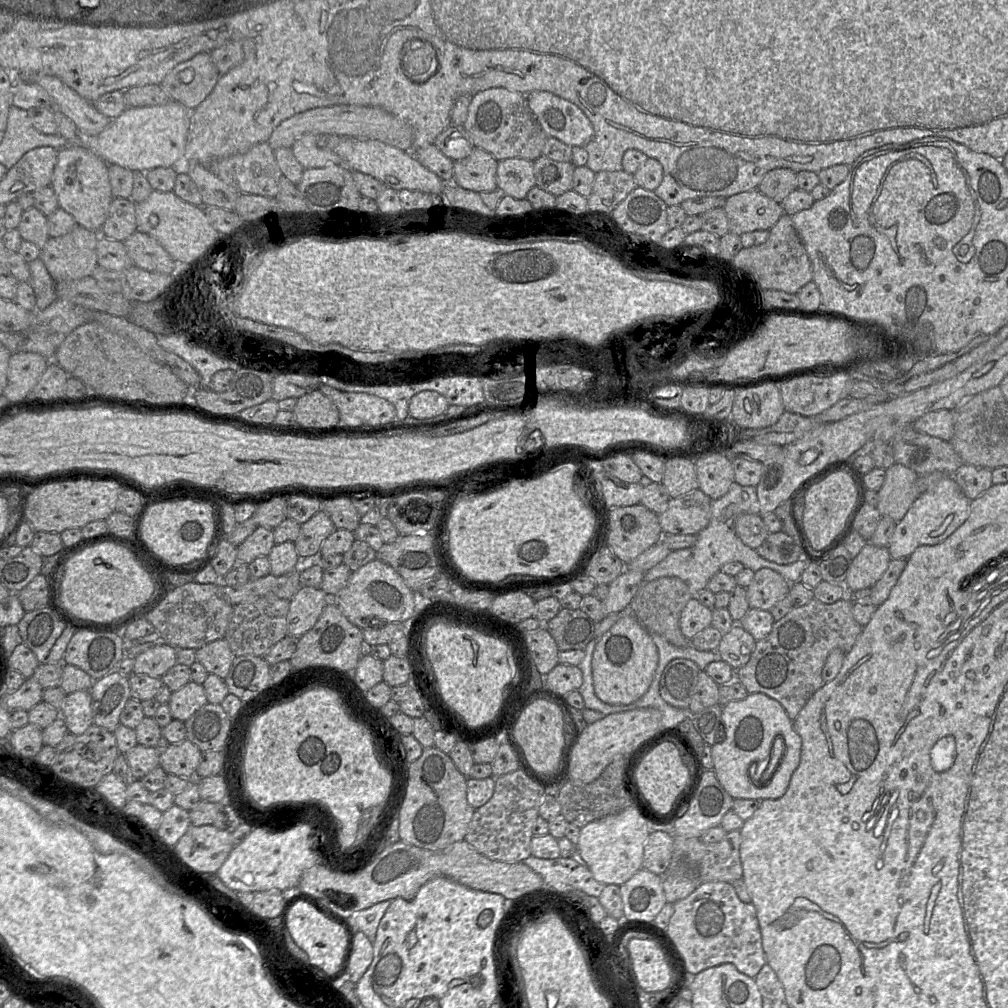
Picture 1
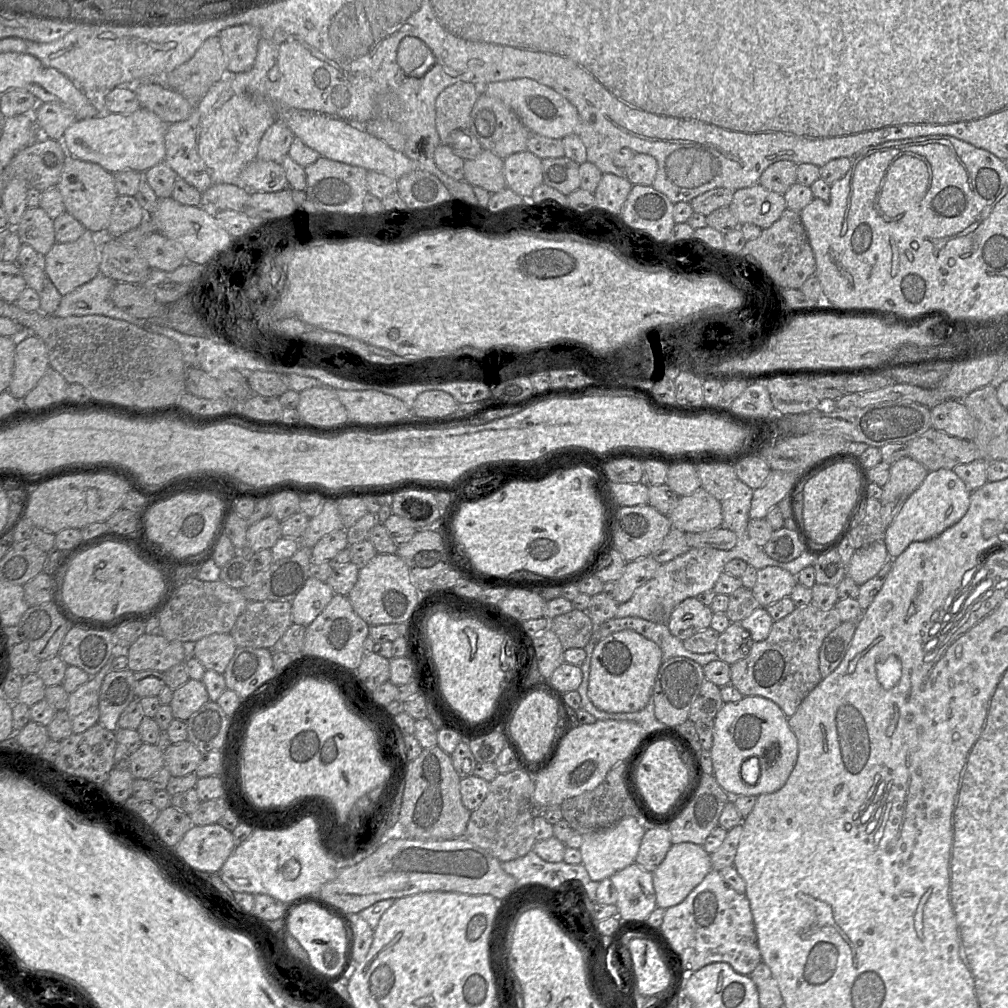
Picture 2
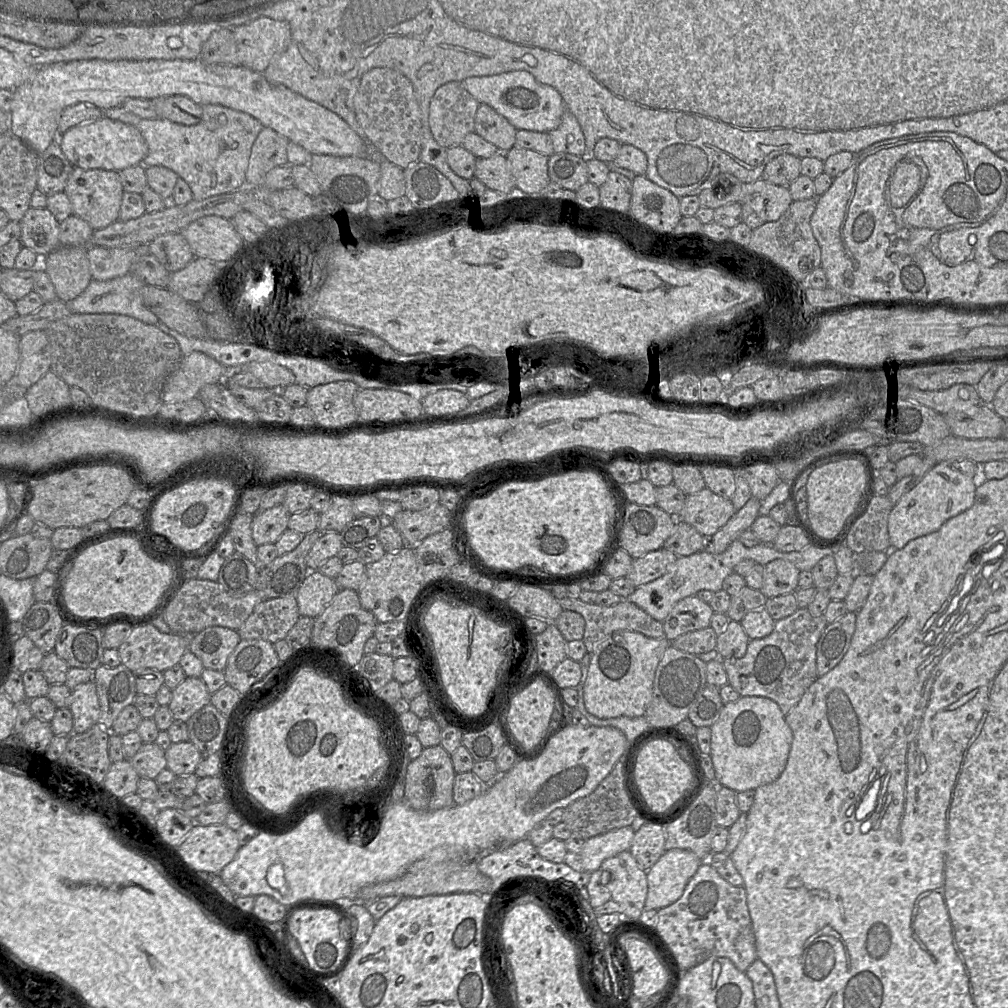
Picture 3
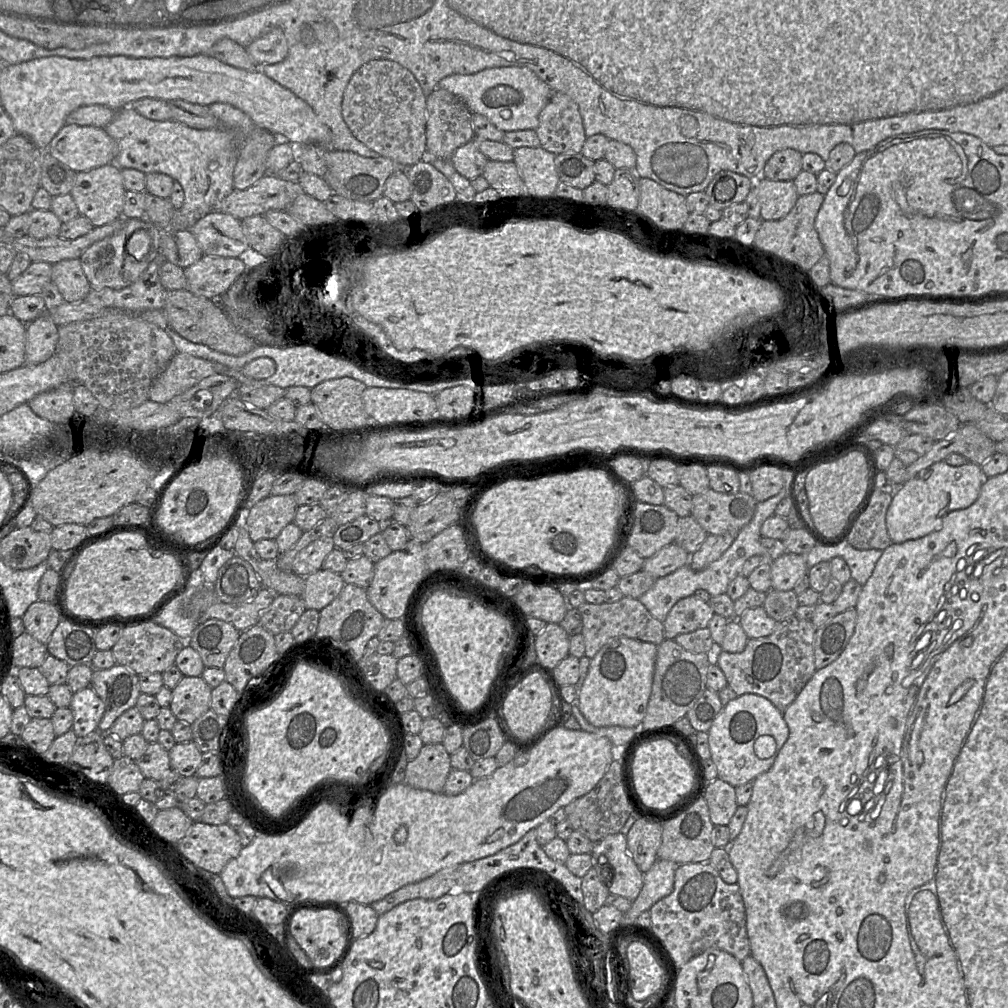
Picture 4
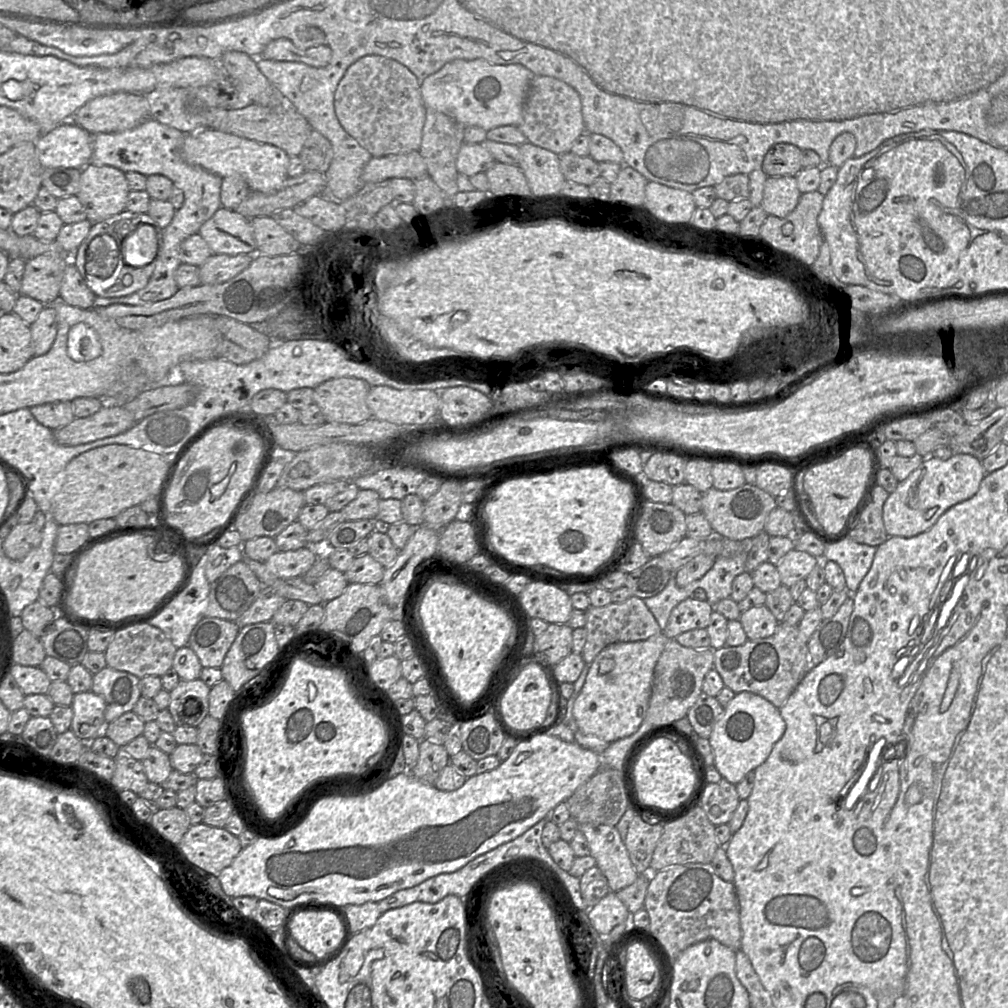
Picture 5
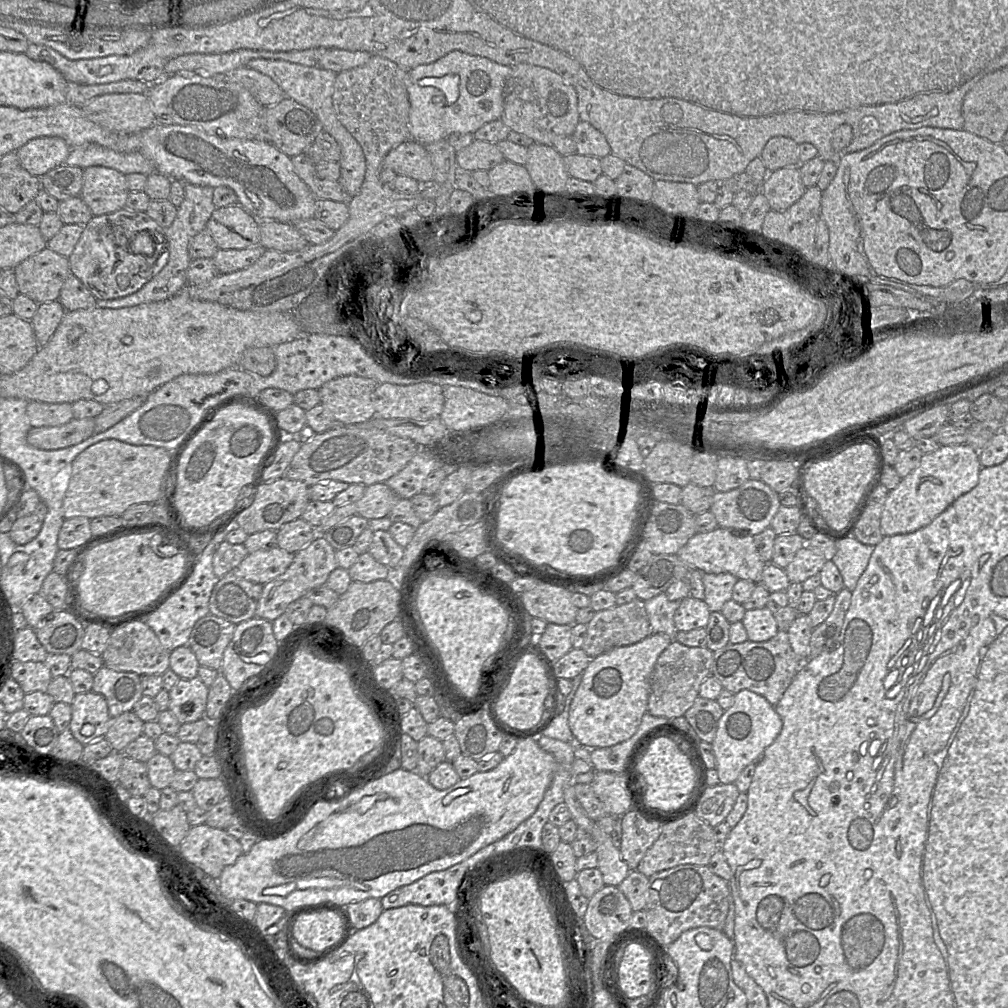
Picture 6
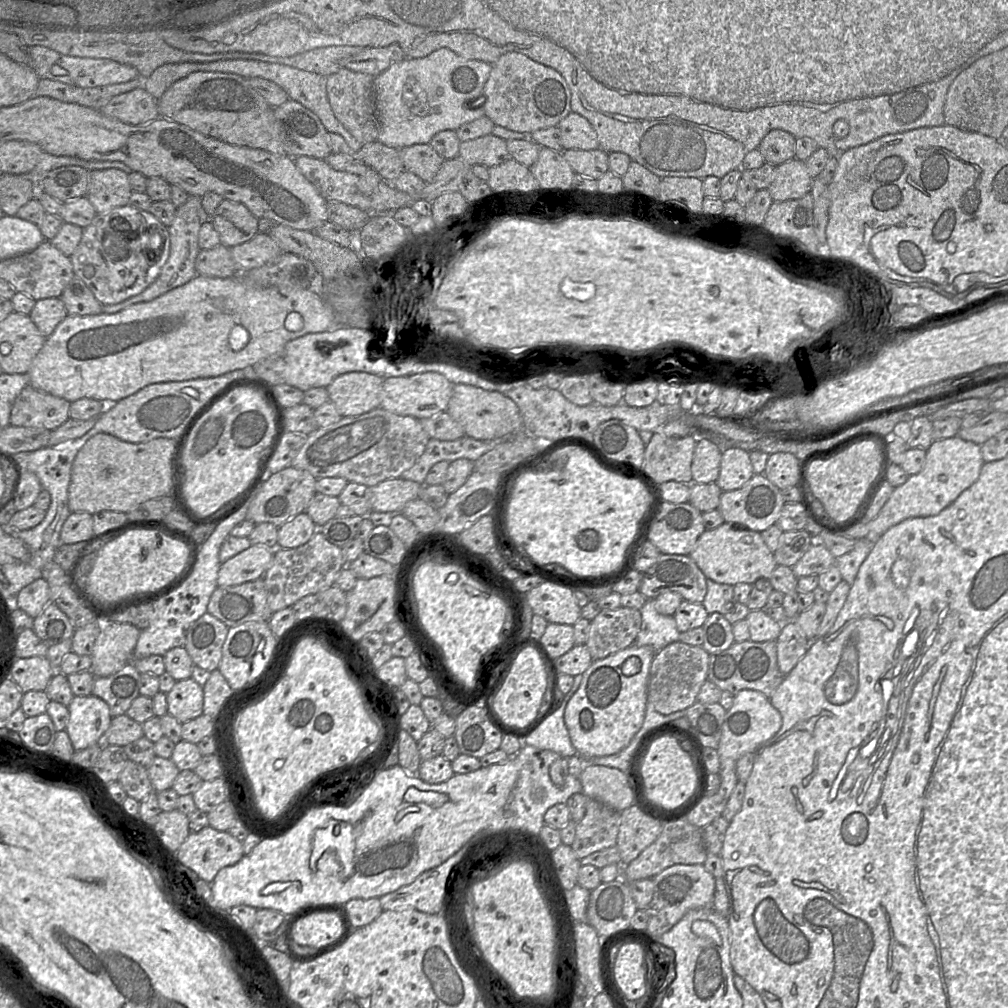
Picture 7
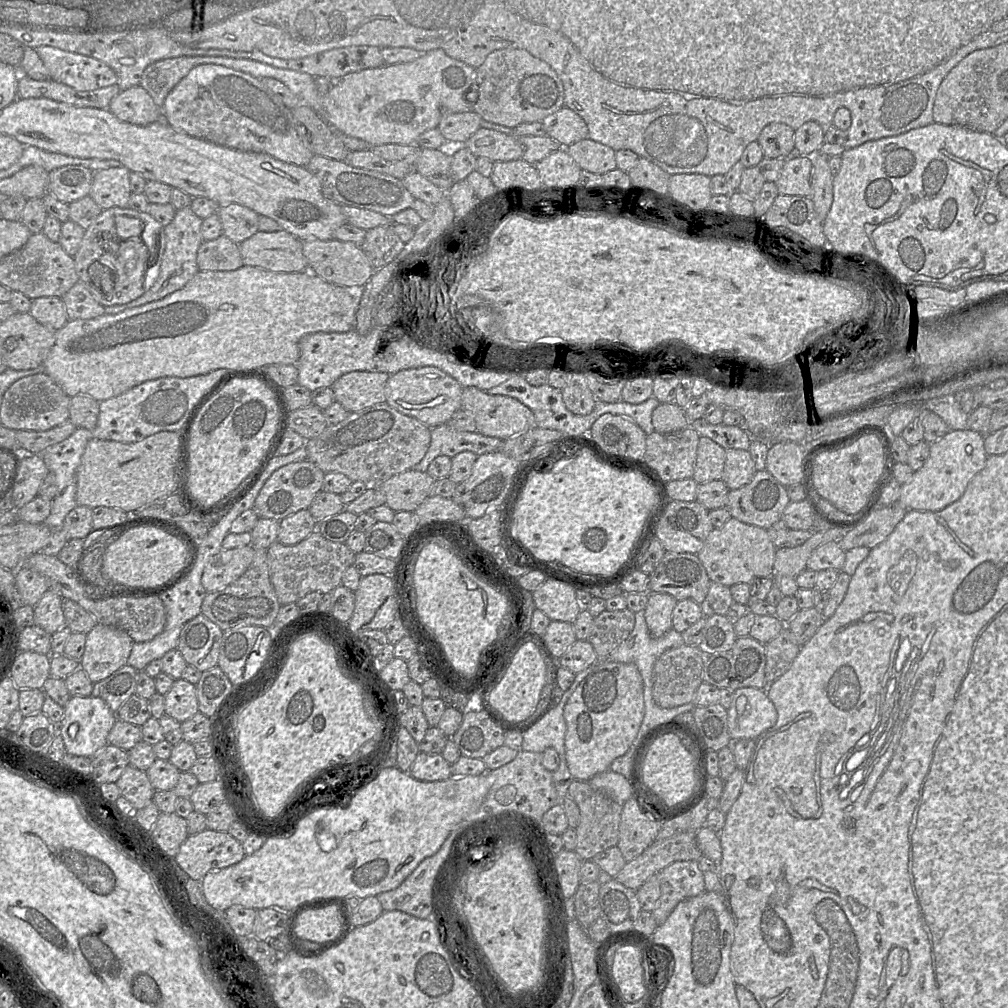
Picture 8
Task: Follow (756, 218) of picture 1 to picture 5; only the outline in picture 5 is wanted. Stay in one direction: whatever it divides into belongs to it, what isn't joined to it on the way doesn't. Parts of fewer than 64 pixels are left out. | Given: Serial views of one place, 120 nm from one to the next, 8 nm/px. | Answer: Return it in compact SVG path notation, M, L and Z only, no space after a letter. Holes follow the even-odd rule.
M768 176L760 206L768 215L784 218L797 206L800 196L795 176Z

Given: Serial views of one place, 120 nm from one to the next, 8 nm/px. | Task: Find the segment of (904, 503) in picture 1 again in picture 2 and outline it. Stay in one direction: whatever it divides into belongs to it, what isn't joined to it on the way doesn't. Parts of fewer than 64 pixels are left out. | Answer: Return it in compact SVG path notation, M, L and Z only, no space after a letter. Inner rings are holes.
M903 457L890 465L889 479L882 487L882 504L901 496L910 496L924 481L929 471L911 457Z

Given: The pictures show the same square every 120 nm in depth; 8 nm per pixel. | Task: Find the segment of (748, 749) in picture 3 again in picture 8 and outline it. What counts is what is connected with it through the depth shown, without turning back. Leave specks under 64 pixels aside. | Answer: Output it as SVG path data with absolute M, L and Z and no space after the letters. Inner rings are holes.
M744 687L734 690L733 699L728 713L728 732L731 737L731 745L733 741L740 739L756 739L762 733L771 729L777 722L778 714L773 702L769 699L765 689L755 687Z

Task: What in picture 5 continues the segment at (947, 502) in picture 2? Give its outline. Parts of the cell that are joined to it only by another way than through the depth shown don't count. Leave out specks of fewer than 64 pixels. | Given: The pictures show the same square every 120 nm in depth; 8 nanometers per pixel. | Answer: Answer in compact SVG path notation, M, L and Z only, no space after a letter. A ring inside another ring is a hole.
M954 454L948 460L934 456L924 458L921 465L898 483L883 506L883 522L889 537L914 537L930 529L952 506L973 497L986 473L981 460L969 454Z

